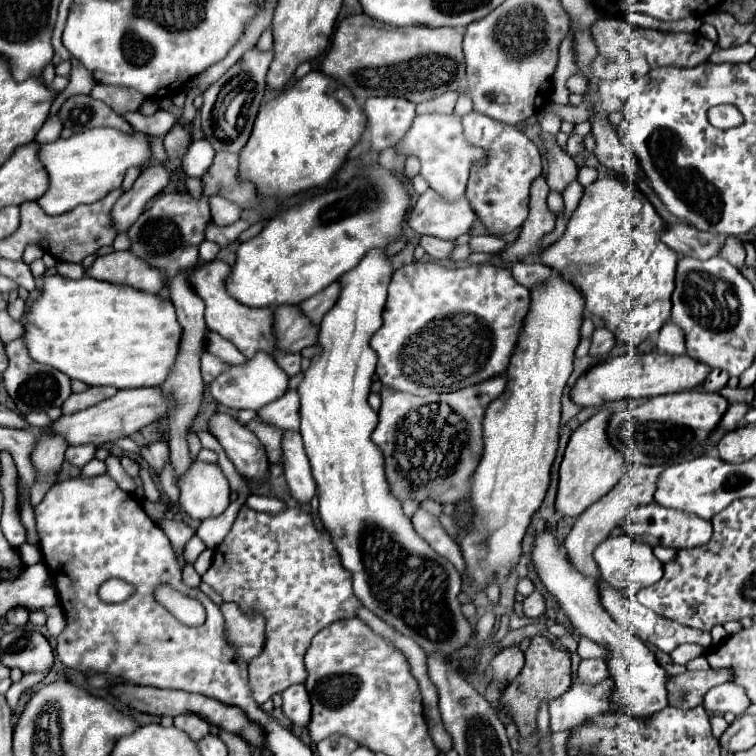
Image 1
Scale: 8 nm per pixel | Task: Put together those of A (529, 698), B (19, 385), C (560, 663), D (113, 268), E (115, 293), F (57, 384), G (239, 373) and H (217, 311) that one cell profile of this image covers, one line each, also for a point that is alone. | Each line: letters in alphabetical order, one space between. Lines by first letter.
A C
B F
D
E
G
H

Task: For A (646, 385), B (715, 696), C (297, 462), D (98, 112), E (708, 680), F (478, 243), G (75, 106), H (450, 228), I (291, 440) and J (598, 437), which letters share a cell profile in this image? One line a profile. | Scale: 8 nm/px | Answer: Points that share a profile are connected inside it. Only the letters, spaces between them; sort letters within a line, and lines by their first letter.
A
B
C I
D G
E
F
H
J

